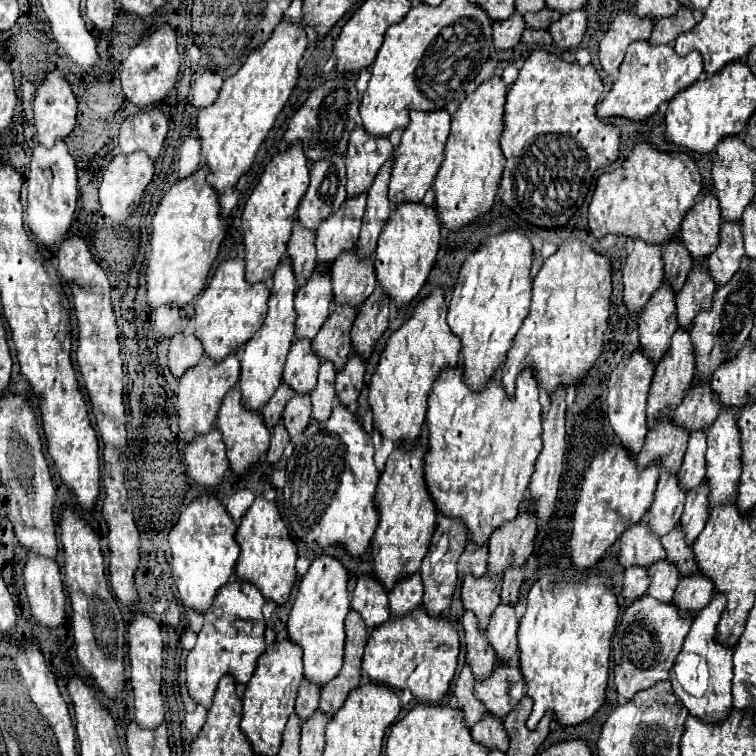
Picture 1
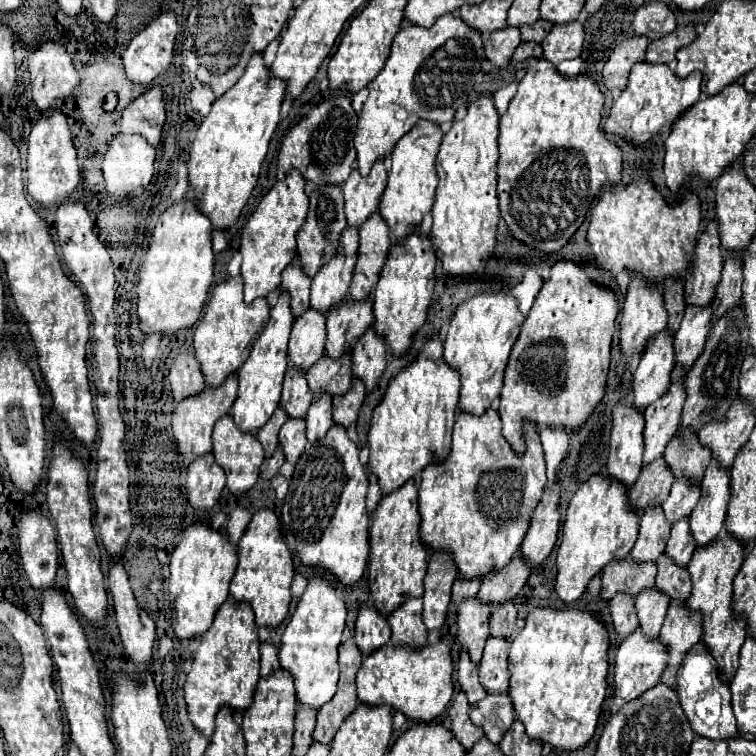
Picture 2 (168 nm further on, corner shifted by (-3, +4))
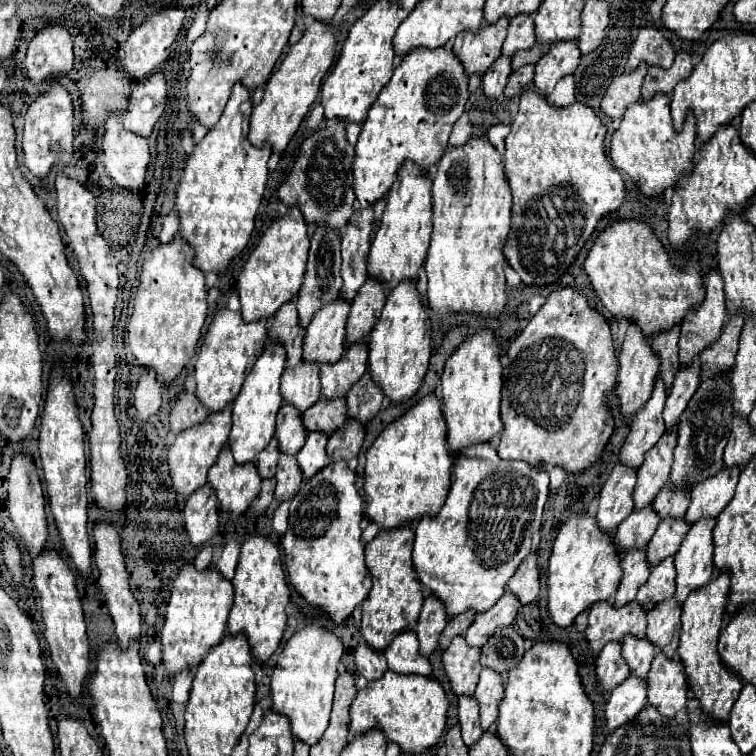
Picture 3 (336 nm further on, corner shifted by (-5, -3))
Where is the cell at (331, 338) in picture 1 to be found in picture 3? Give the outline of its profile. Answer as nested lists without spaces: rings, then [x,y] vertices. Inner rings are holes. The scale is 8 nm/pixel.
[[[320,399],[314,407],[310,407],[310,411],[306,411],[306,415],[302,415],[302,423],[308,433],[320,431],[330,437],[346,423],[346,401],[330,399],[330,403],[326,403]]]

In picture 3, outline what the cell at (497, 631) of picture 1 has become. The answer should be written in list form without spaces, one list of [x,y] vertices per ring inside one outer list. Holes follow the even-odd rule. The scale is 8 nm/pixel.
[[[486,667],[480,673],[480,681],[476,687],[476,701],[480,707],[480,727],[486,731],[498,717],[498,703],[502,701],[502,677],[496,671],[488,671]]]

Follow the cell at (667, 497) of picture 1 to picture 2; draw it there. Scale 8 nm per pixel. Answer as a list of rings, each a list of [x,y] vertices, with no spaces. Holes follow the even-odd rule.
[[[648,506],[644,510],[644,520],[640,520],[640,534],[638,540],[630,552],[630,556],[636,562],[644,562],[644,560],[656,560],[668,542],[670,536],[670,520],[666,518],[662,506]]]

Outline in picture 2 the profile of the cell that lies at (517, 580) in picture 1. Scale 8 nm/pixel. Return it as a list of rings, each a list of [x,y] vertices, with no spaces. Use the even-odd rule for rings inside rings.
[[[512,600],[500,602],[494,608],[492,618],[490,618],[490,634],[492,636],[504,636],[504,638],[512,640],[516,636],[516,626],[514,626],[516,614],[518,614],[518,610],[516,610]]]

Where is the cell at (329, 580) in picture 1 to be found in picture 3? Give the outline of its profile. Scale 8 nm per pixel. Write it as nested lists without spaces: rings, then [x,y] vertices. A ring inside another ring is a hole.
[[[308,623],[306,629],[294,633],[286,647],[278,657],[278,665],[272,675],[270,697],[272,697],[272,711],[290,719],[290,729],[294,739],[314,745],[324,735],[328,727],[328,717],[332,709],[332,695],[334,695],[334,681],[336,681],[336,667],[344,647],[340,639],[320,627],[318,623]]]

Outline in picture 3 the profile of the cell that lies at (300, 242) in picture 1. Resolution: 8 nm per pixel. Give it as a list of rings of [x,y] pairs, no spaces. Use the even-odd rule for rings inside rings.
[[[294,301],[280,307],[280,311],[274,317],[274,325],[270,327],[268,339],[272,343],[280,343],[286,349],[288,367],[296,367],[302,361],[304,329],[298,327],[298,313]]]

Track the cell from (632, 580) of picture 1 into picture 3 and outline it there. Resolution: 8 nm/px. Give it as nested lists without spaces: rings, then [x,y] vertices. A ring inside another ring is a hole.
[[[608,643],[596,663],[596,687],[600,695],[614,691],[628,677],[626,663],[622,663],[622,645]]]

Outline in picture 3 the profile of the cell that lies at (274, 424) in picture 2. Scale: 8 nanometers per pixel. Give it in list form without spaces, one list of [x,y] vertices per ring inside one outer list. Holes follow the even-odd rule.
[[[272,439],[270,445],[268,445],[268,447],[258,455],[258,459],[256,459],[258,475],[260,475],[262,479],[274,477],[276,465],[278,465],[278,451],[276,451],[276,443],[274,443],[274,439]]]

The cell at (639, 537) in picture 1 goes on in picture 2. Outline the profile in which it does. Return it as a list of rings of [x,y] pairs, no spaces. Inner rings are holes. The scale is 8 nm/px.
[[[630,556],[610,562],[602,576],[602,596],[612,598],[616,592],[636,596],[640,590],[654,586],[656,572],[656,562],[634,562]]]

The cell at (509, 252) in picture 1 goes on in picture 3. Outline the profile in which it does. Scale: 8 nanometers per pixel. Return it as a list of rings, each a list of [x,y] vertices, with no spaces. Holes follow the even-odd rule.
[[[478,331],[470,341],[464,341],[456,353],[446,361],[442,373],[442,413],[448,427],[448,449],[460,453],[476,443],[492,443],[502,433],[500,395],[502,395],[502,365],[500,345],[490,331]]]

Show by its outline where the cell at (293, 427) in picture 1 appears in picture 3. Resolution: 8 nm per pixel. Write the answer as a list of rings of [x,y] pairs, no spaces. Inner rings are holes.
[[[280,455],[278,471],[276,471],[276,489],[274,499],[276,501],[290,501],[302,483],[302,475],[298,475],[298,461],[292,455]]]

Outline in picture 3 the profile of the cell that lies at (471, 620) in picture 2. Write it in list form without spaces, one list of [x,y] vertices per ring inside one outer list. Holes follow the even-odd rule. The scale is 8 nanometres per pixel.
[[[454,637],[452,645],[442,655],[446,677],[452,685],[454,695],[474,695],[480,675],[480,649],[466,647],[464,637]]]

